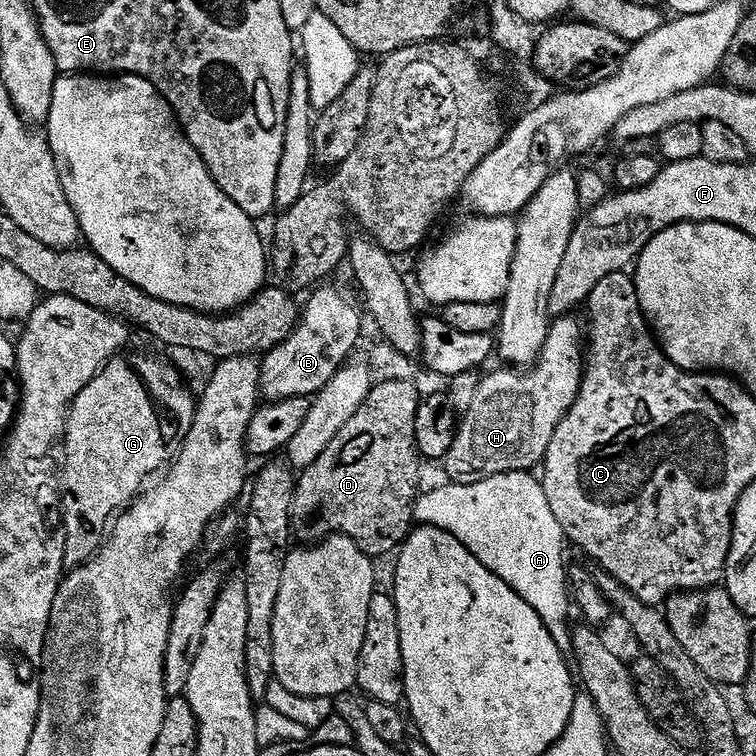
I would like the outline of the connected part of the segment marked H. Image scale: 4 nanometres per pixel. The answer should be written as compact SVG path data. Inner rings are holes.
M569 314L551 321L540 356L527 370L492 372L481 379L474 402L459 417L456 437L442 461L444 472L448 475L445 477L451 483L473 484L498 474L526 472L535 469L535 464L537 467L543 461L558 426L564 421L564 415L571 410L580 392L580 383L584 380L586 332L581 321L579 324L574 317L575 315Z

